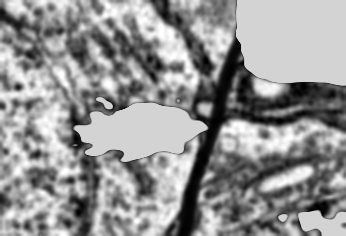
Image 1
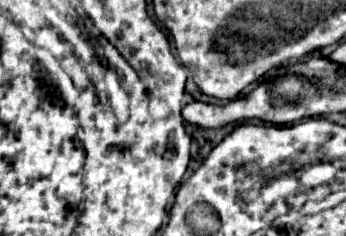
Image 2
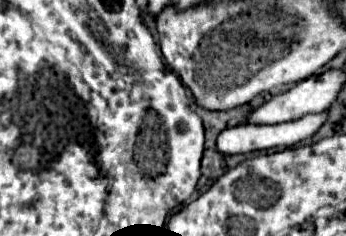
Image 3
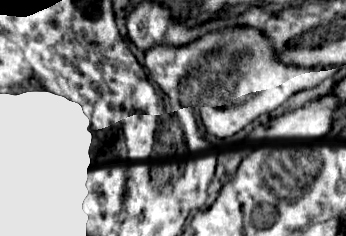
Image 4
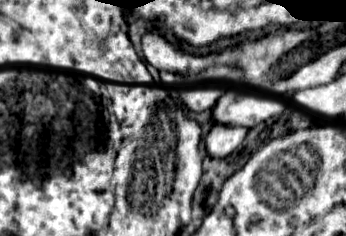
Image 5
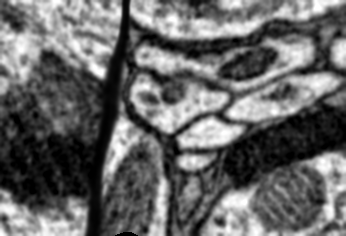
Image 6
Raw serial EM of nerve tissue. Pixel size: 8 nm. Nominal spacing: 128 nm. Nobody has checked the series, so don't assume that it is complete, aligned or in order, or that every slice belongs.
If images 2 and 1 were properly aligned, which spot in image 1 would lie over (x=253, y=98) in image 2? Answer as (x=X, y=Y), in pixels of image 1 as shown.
(x=235, y=93)

